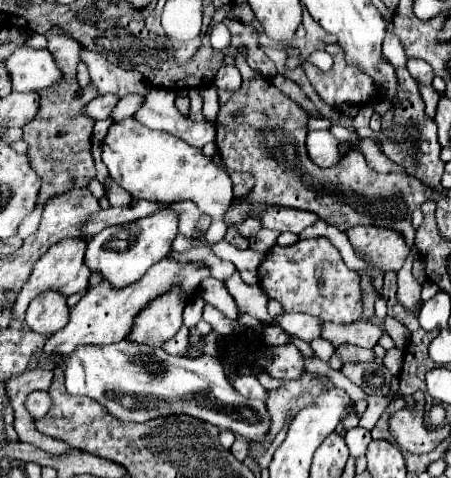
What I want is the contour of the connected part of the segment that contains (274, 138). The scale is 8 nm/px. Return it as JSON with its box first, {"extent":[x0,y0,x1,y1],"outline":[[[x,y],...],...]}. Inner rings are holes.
{"extent":[217,77,435,245],"outline":[[[263,77],[245,79],[239,89],[235,91],[223,91],[219,89],[219,119],[217,119],[217,149],[225,161],[225,165],[233,171],[251,171],[255,175],[255,187],[245,201],[259,201],[269,205],[283,205],[283,207],[295,207],[303,211],[311,211],[319,215],[325,223],[337,227],[339,231],[347,231],[355,225],[375,225],[375,227],[387,227],[403,235],[407,245],[413,245],[415,229],[411,225],[411,213],[421,207],[423,201],[435,197],[435,189],[427,189],[421,181],[407,177],[403,173],[375,173],[367,163],[363,153],[351,151],[343,157],[341,165],[331,169],[317,167],[305,149],[305,137],[307,137],[307,113],[291,101],[287,95],[283,95],[271,81]]]}

